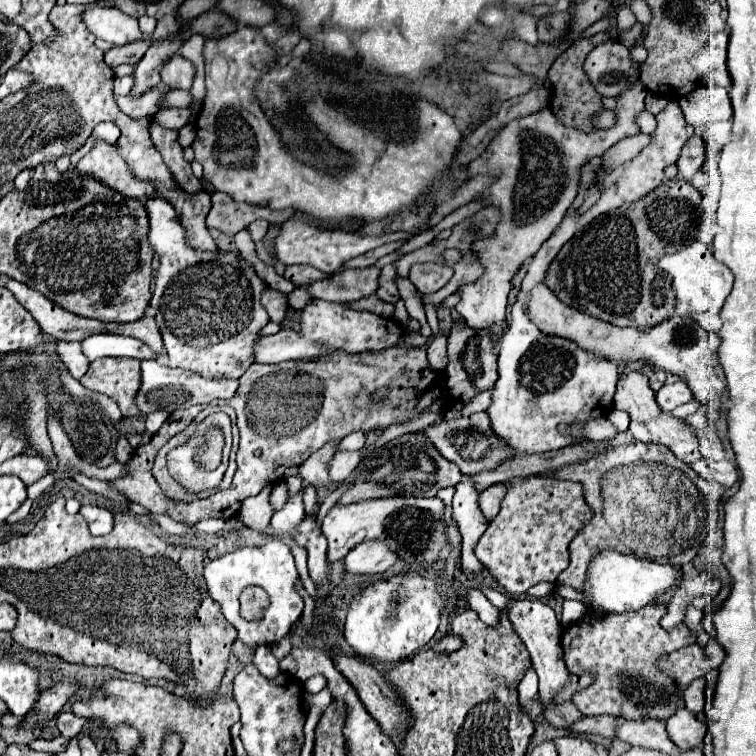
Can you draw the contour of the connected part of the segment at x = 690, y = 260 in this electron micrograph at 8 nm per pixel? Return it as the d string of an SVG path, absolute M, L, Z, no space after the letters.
M693 240L689 246L683 246L675 254L661 256L655 266L673 278L671 284L675 294L685 300L693 312L719 314L725 304L725 298L733 288L733 274L729 272L729 268L725 268L725 264L715 260L713 250L709 250L701 240Z

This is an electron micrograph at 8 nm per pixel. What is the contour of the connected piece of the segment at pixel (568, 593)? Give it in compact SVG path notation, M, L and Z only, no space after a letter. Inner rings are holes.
M555 582L554 584L554 591L556 594L560 595L562 598L571 599L571 600L579 600L585 604L587 601L585 600L585 596L580 592L576 591L575 589Z

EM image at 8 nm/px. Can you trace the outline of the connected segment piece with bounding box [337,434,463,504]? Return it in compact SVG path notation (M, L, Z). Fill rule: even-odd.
M403 434L377 448L361 464L357 476L359 478L349 486L337 504L387 496L435 496L441 488L463 482L463 474L459 472L457 464L445 460L437 450L433 450L433 444L427 442L425 434Z

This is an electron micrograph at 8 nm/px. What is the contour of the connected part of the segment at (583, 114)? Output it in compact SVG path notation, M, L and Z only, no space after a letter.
M595 34L591 38L579 38L575 40L551 66L549 70L549 82L553 86L553 112L557 114L557 118L565 124L565 126L575 126L575 128L583 128L583 130L593 130L591 126L591 114L595 114L595 110L601 108L601 102L595 100L599 98L597 90L589 84L589 78L585 78L583 72L583 60L585 56L601 42L609 40L607 34Z

